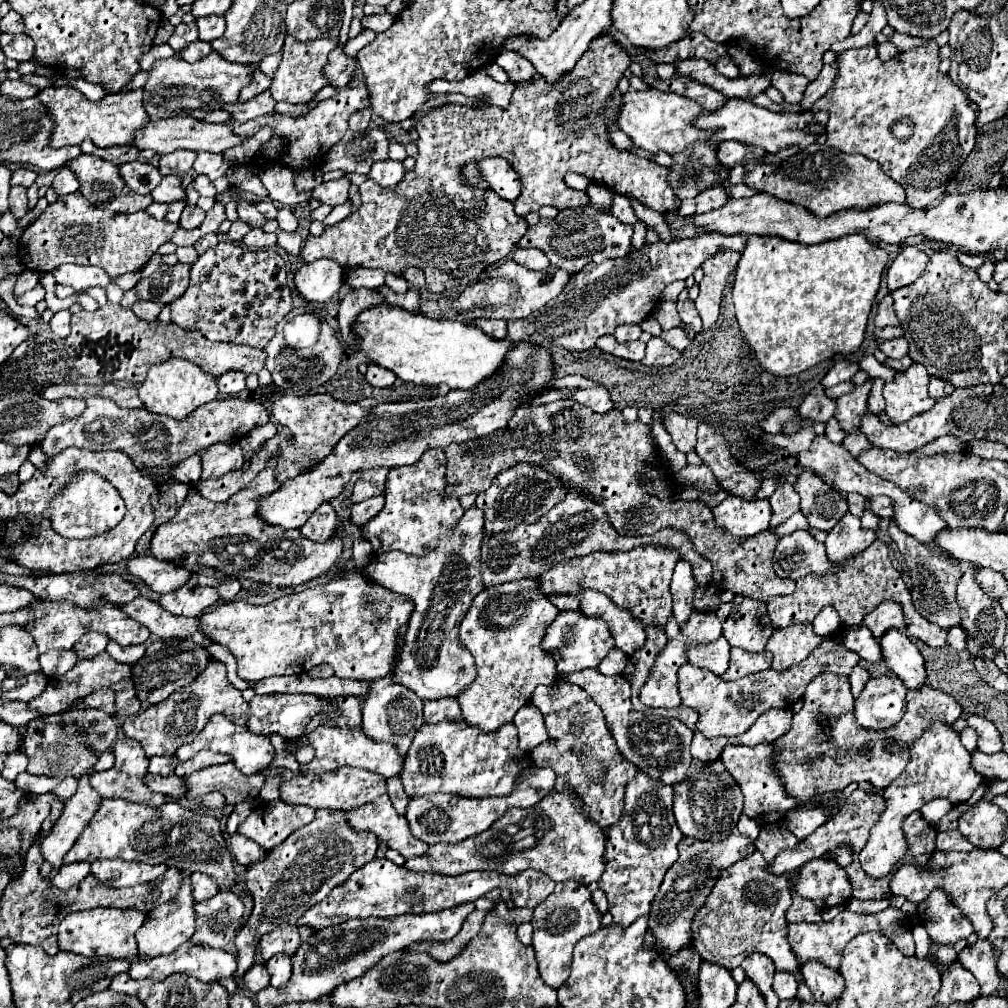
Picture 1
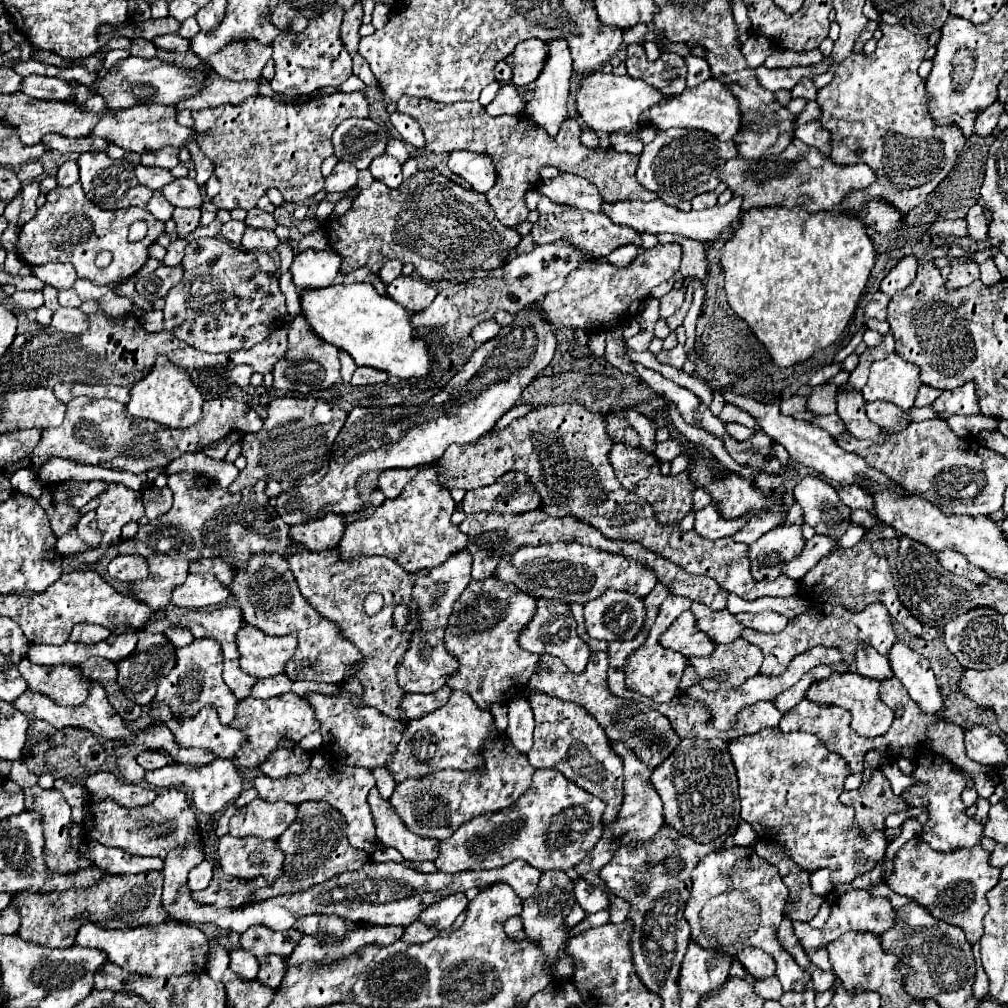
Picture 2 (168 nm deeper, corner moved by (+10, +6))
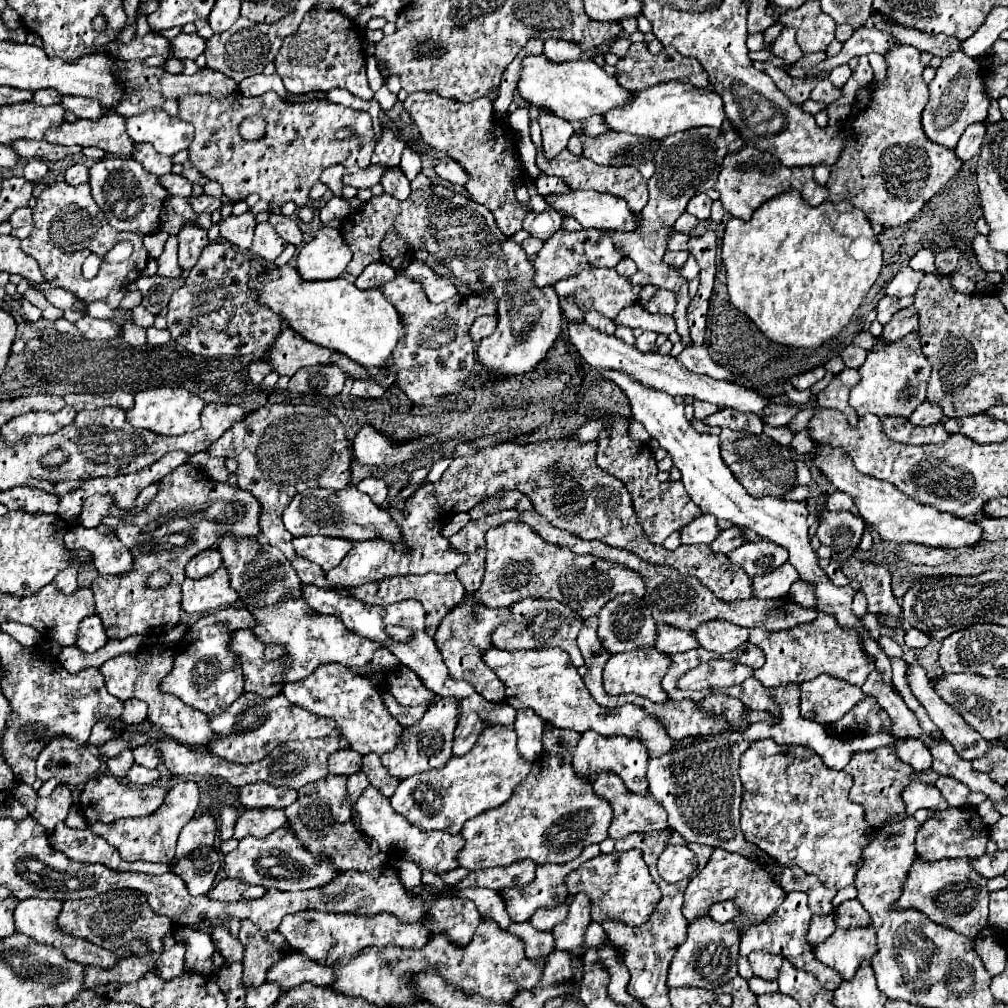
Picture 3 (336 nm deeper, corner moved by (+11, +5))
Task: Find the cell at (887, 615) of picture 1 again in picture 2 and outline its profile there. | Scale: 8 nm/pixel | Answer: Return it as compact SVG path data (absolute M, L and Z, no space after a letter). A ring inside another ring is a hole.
M819 603L819 605L813 607L813 611L789 619L787 627L781 633L771 633L769 635L769 633L745 629L741 637L747 639L749 643L761 647L765 659L763 659L763 665L761 665L759 673L763 673L763 675L781 675L795 655L799 655L799 653L803 653L811 647L817 647L817 645L841 649L845 663L853 663L853 653L855 653L857 639L873 645L881 655L887 655L887 651L891 649L891 643L895 641L895 629L891 625L891 617L889 617L887 609L879 603L867 605L867 609L863 609L859 613L851 613L851 611L843 609L841 605L823 605L823 603Z

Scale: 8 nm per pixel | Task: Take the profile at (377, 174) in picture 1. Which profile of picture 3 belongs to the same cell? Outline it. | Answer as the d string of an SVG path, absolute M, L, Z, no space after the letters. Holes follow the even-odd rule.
M400 168L386 170L386 174L382 176L382 186L384 186L384 192L388 192L390 196L394 196L398 200L406 200L412 192L410 180L402 174Z

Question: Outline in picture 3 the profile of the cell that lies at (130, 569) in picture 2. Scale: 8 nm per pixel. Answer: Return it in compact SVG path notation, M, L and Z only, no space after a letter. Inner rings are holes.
M80 524L68 526L64 534L66 550L88 550L100 574L124 574L132 568L132 554L122 546L114 534L82 528Z

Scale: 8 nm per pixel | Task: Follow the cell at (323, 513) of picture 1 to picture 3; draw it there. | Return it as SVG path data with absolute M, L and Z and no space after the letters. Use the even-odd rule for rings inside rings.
M300 536L292 540L294 550L298 556L316 562L322 570L332 570L342 562L342 558L350 552L350 542L342 538L328 538L328 536Z

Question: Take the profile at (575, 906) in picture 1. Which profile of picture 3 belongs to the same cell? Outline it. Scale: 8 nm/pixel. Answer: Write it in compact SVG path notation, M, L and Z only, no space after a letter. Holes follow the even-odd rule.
M586 846L586 850L582 850L582 854L574 860L574 862L566 862L562 866L538 866L536 868L536 878L534 882L526 884L526 886L508 886L506 890L500 890L498 894L502 896L504 904L506 904L506 912L510 914L512 922L524 922L530 920L530 916L540 908L540 906L560 906L566 898L566 876L576 870L582 862L588 862L592 856L600 854L600 846Z

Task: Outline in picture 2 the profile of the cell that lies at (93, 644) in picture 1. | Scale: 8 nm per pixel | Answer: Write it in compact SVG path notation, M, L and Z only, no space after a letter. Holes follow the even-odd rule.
M79 623L73 627L69 641L73 643L83 643L83 645L91 645L91 643L99 643L103 639L107 639L111 635L109 629L103 629L101 625L89 625L89 623Z

